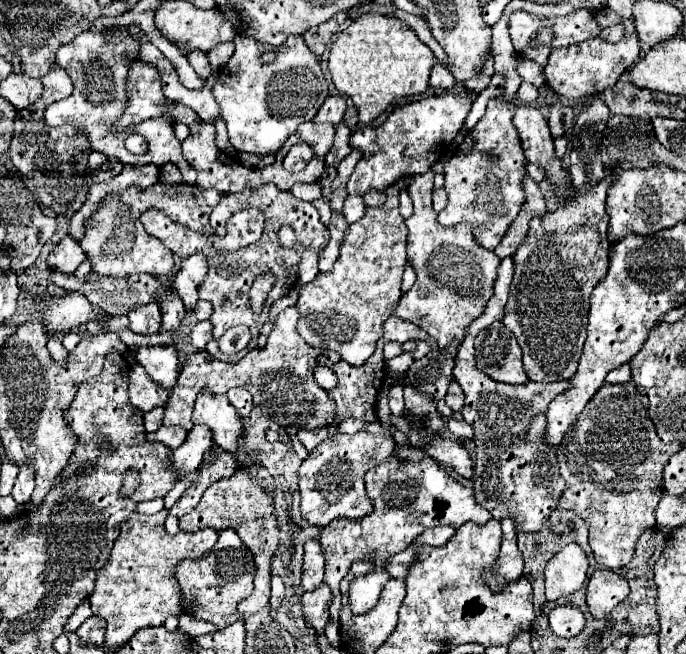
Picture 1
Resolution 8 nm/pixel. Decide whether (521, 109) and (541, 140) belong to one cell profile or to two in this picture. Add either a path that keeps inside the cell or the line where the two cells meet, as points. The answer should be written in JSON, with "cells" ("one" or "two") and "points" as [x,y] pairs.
{"cells":"one","points":[[524,128]]}

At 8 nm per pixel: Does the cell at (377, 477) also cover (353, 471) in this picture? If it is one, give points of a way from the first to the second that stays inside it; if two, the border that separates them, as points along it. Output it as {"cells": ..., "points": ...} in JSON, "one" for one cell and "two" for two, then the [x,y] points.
{"cells":"two","points":[[373,505],[372,499],[366,492],[365,475],[372,468],[385,464],[385,461],[388,461],[392,454]]}

